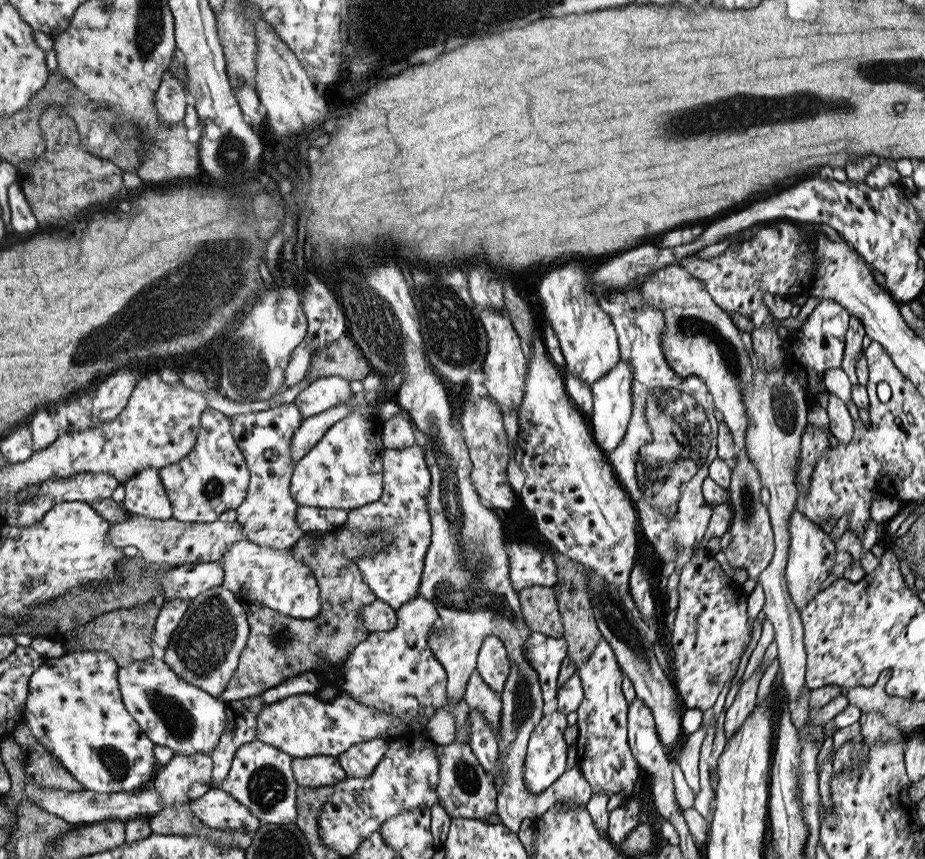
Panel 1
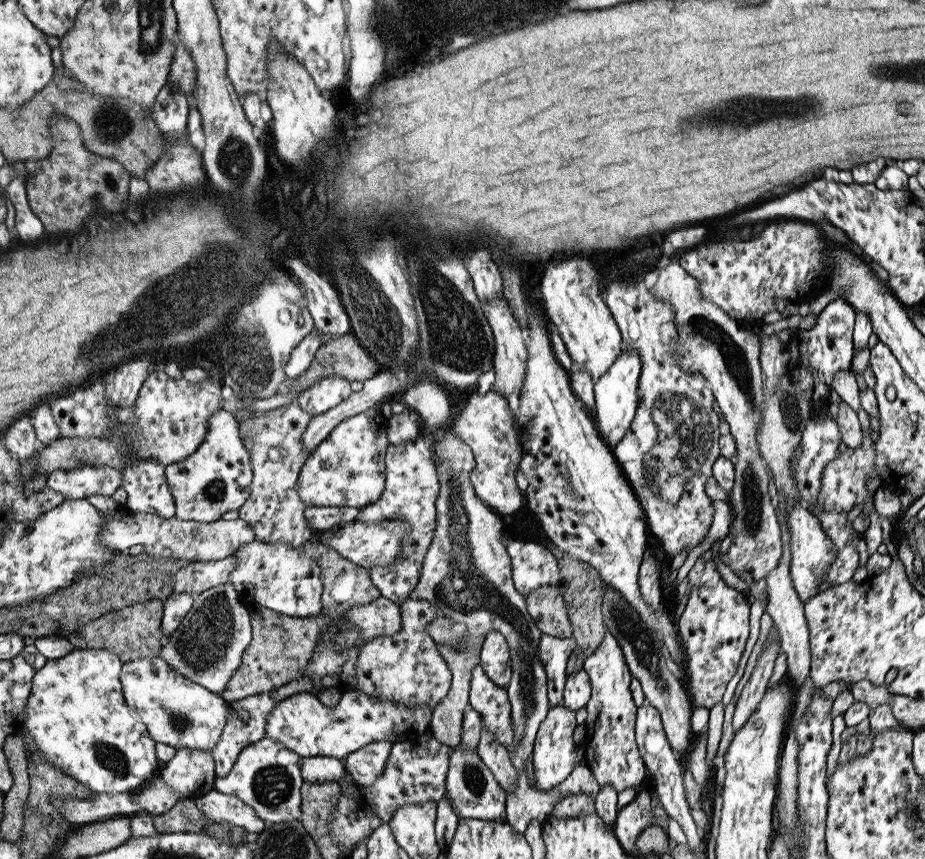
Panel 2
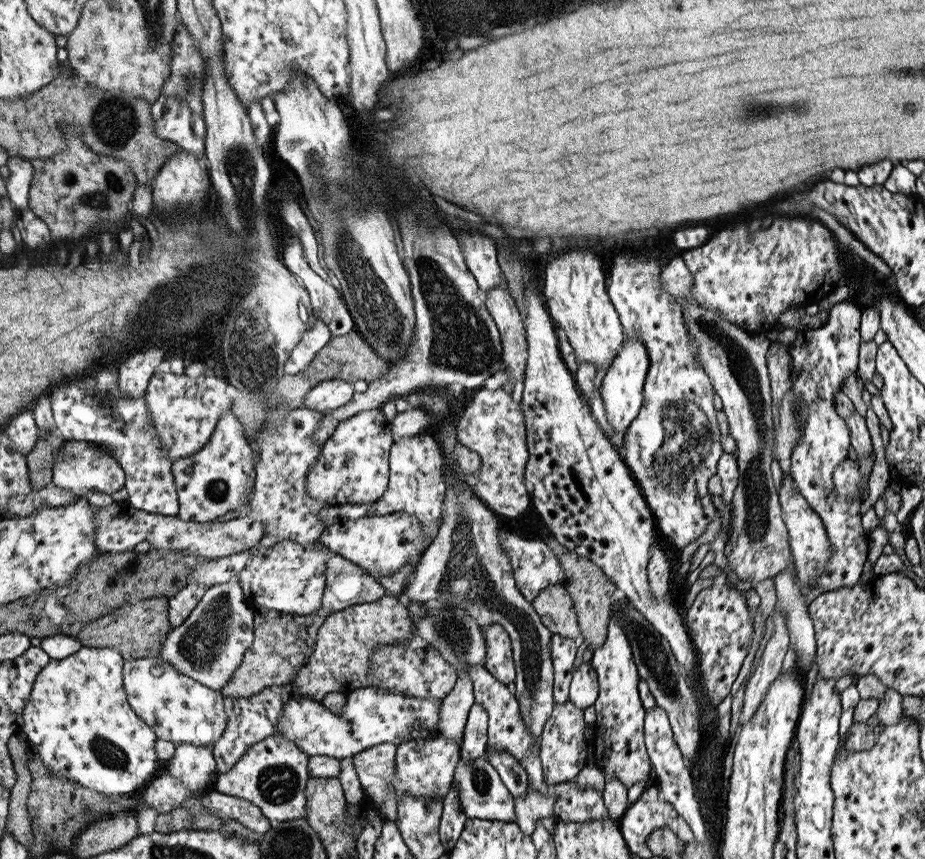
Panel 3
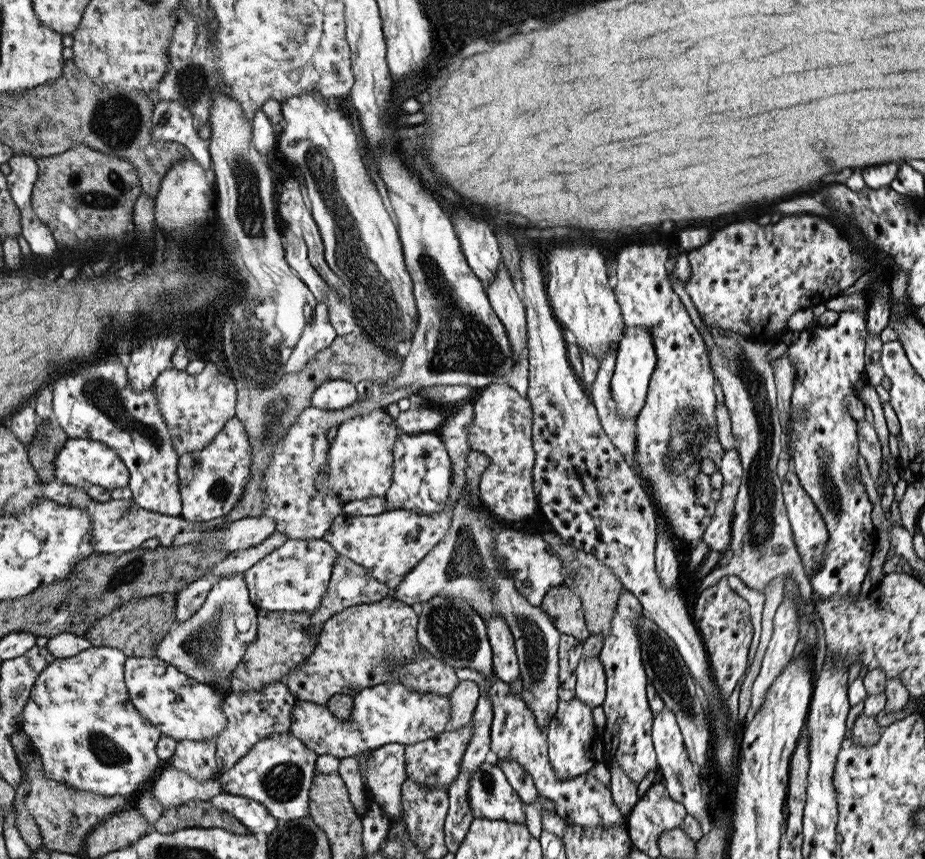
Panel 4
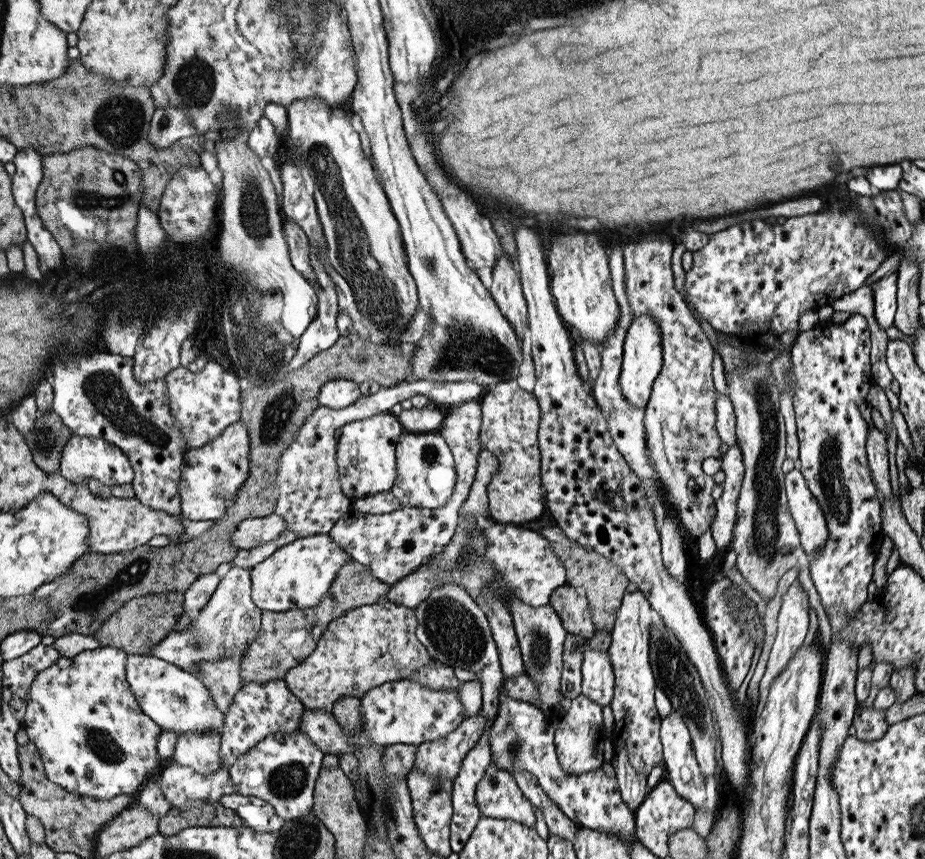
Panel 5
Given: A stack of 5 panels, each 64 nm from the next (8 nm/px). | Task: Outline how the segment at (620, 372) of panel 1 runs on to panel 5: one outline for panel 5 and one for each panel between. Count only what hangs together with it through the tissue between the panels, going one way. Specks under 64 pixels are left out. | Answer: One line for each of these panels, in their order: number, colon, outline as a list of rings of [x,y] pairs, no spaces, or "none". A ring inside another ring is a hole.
2: [[[623,350],[621,356],[617,358],[617,364],[613,364],[613,368],[605,372],[605,376],[595,380],[593,396],[595,396],[597,414],[593,416],[593,420],[597,424],[597,430],[601,430],[601,438],[609,442],[609,448],[617,448],[617,444],[621,444],[621,438],[625,436],[625,432],[629,432],[631,422],[637,414],[637,408],[639,408],[637,390],[639,390],[641,372],[643,372],[641,354],[633,350]]]
3: [[[629,338],[625,340],[625,344],[621,344],[621,350],[617,352],[617,360],[613,360],[609,370],[605,372],[599,394],[601,394],[605,418],[615,434],[623,434],[629,428],[629,424],[633,424],[633,420],[639,416],[645,400],[643,386],[649,376],[649,368],[651,368],[651,358],[645,348],[645,342],[641,342],[641,338]]]
4: [[[649,326],[641,328],[625,328],[623,340],[617,346],[617,356],[615,356],[615,366],[613,366],[613,376],[609,380],[609,392],[611,400],[615,402],[615,412],[623,420],[631,420],[639,416],[641,408],[645,406],[647,392],[649,392],[649,382],[653,380],[653,372],[657,372],[659,366],[659,356],[655,354],[655,342],[653,342],[653,332]]]
5: [[[643,316],[629,324],[625,342],[623,342],[623,366],[619,368],[619,378],[617,378],[621,396],[627,400],[629,406],[645,408],[649,404],[653,382],[657,382],[657,376],[665,368],[663,346],[665,346],[665,336],[661,334],[661,326],[657,326],[657,318]]]

